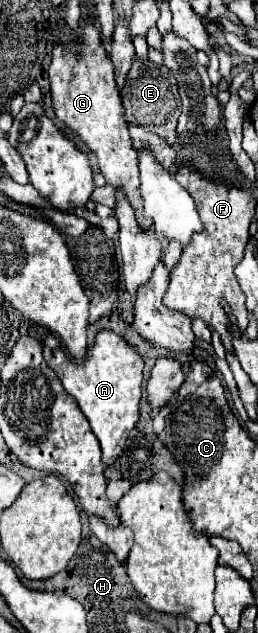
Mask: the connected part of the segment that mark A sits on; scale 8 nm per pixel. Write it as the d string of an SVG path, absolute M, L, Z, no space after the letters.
M113 331L97 333L95 347L89 359L73 361L59 347L43 347L43 357L61 379L65 391L77 401L79 409L87 417L95 437L101 443L103 465L113 465L125 447L129 431L139 421L139 399L143 393L143 357L131 345L127 345L123 337L115 335Z

